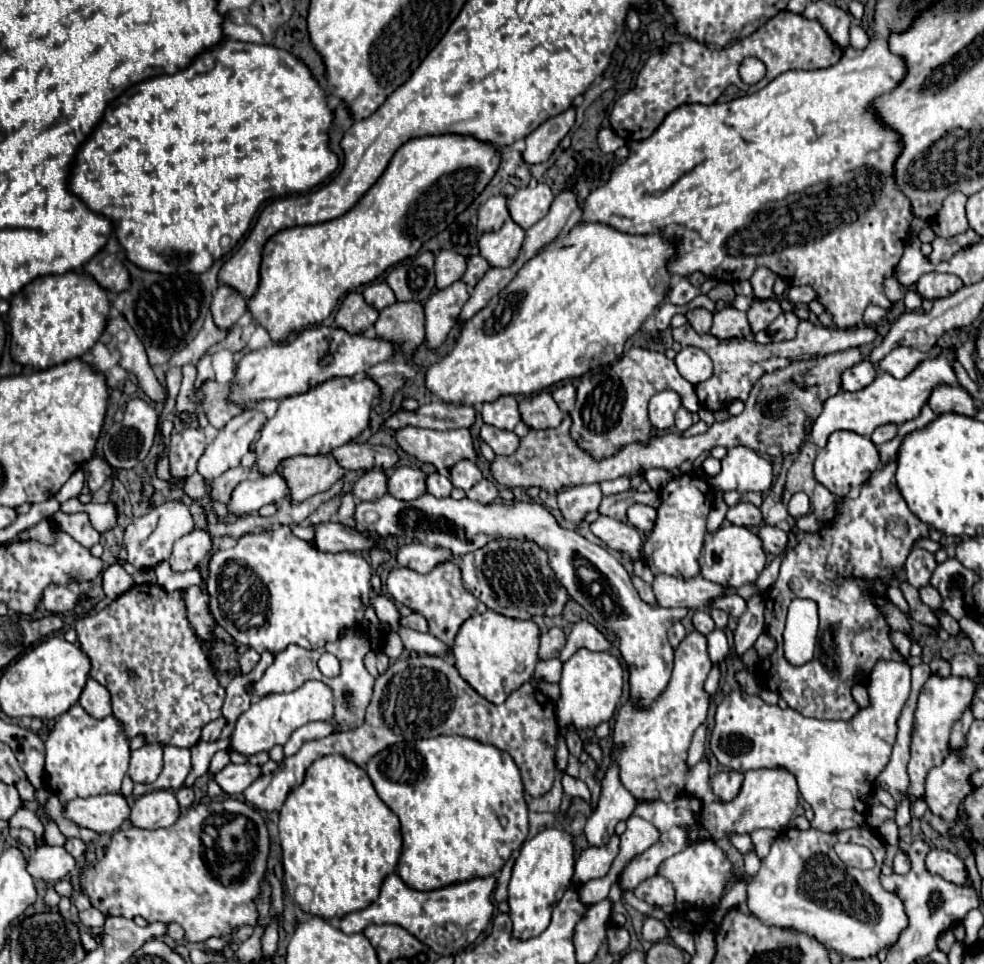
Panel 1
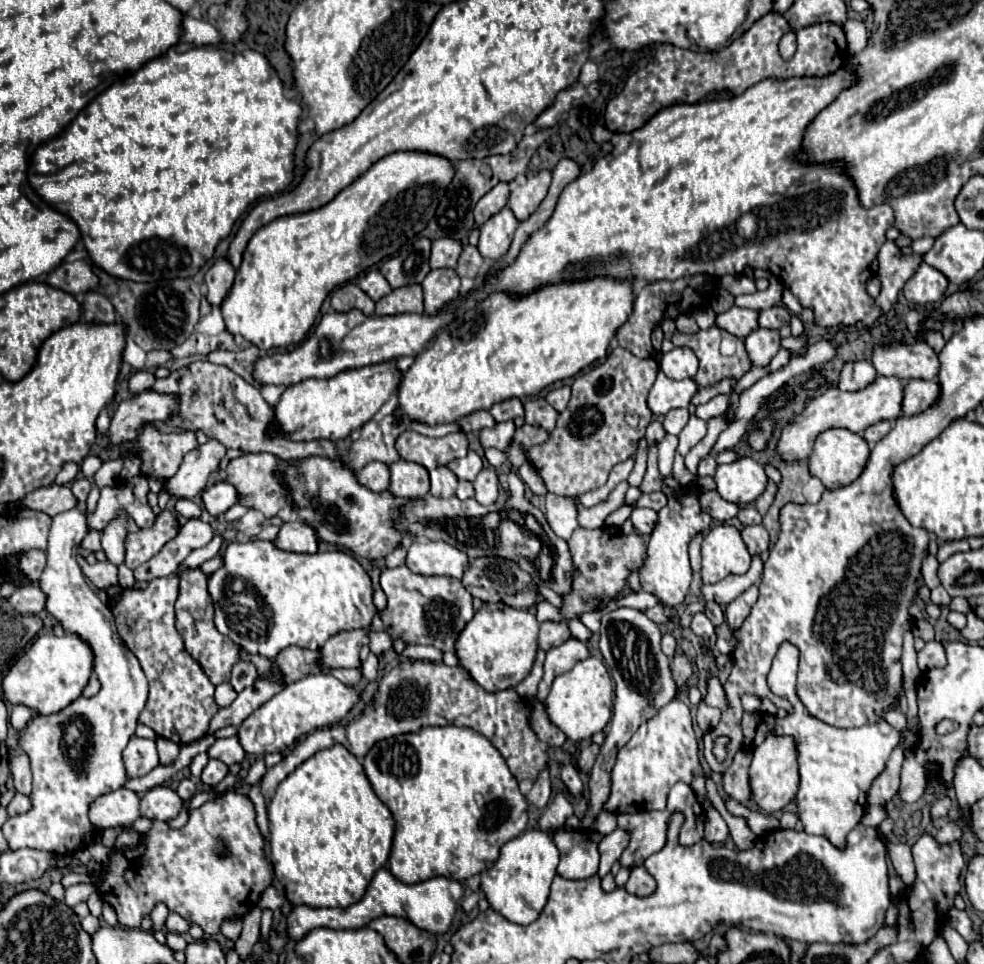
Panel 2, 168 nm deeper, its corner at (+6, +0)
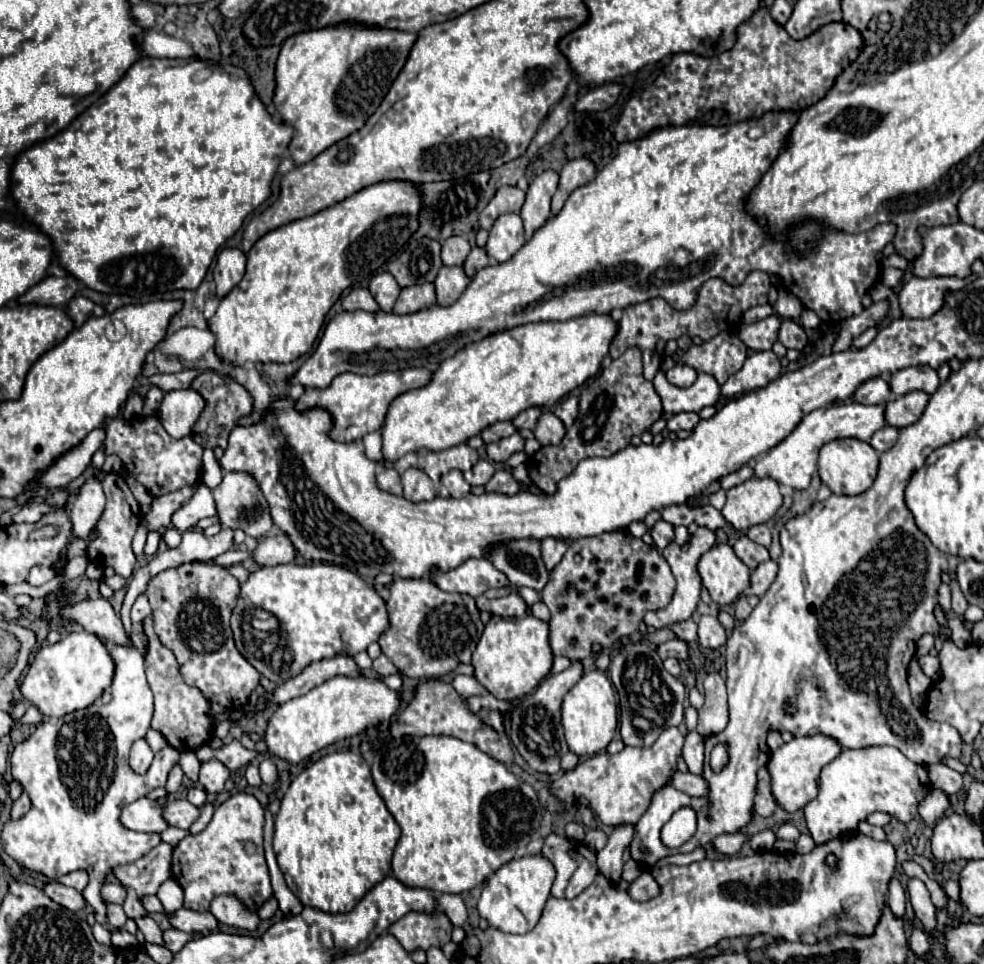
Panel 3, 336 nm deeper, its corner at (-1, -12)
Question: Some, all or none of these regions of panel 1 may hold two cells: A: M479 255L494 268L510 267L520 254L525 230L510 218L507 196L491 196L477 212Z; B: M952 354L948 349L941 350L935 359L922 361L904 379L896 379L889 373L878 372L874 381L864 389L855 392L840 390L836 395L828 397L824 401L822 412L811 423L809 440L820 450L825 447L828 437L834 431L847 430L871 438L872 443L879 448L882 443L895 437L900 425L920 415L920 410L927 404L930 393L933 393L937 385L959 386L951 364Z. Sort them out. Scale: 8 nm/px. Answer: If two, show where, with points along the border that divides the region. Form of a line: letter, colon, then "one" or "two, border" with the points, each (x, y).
A: two, border (509, 218), (498, 228), (483, 232), (480, 235)
B: two, border (898, 426), (893, 423), (880, 424), (871, 433), (871, 437)

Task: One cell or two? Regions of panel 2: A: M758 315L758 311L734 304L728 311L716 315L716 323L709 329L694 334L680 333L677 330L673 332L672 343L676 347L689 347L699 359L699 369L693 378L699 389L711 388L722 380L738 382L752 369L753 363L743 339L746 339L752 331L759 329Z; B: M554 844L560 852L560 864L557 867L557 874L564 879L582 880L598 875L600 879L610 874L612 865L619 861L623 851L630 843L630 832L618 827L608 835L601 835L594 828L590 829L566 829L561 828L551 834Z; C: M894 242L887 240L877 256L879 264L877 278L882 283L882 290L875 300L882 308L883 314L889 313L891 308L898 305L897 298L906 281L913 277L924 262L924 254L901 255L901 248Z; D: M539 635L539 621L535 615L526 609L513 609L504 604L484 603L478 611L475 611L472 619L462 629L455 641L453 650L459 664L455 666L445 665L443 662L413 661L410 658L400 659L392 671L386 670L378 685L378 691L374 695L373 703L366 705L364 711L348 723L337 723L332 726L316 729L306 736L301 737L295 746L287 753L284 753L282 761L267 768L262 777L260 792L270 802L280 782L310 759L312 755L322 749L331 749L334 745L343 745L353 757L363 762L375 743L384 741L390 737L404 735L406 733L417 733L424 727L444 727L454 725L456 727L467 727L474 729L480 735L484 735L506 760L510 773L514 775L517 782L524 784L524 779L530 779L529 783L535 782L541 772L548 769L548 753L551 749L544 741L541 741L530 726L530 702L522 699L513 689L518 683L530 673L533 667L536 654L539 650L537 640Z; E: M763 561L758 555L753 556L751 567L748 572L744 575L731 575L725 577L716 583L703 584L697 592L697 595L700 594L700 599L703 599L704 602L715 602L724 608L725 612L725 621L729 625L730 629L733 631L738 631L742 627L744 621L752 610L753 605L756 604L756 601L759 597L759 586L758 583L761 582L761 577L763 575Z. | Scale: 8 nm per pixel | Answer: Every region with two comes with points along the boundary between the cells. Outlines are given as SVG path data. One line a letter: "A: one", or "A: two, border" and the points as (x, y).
A: two, border (715, 324), (717, 327), (734, 334), (742, 340)
B: two, border (604, 836), (598, 845), (599, 862), (597, 874)
C: one
D: two, border (458, 664), (487, 692), (496, 693), (505, 688), (512, 688)
E: two, border (757, 584), (751, 584), (724, 608)

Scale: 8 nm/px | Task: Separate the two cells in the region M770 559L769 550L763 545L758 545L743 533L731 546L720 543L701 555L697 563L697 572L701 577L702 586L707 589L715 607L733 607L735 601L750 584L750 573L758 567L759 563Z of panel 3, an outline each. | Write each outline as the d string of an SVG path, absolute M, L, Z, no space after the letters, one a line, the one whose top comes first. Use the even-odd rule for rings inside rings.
M743 533L741 537L732 545L735 556L739 557L743 564L747 565L750 570L758 567L759 563L770 559L769 550L763 545L758 545L752 539Z
M728 543L715 545L704 555L701 555L697 563L697 572L701 577L702 586L709 592L715 607L733 607L735 601L739 599L750 584L751 570L743 564L743 561L739 560L739 557L735 556L735 551Z

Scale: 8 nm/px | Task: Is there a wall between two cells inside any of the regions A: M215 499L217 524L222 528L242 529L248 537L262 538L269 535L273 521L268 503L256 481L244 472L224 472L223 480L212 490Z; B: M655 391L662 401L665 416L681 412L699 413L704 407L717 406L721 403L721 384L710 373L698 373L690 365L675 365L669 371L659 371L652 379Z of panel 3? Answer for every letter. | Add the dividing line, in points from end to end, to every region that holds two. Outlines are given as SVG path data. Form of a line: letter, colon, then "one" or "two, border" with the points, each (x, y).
A: one
B: two, border (666, 372), (664, 374), (665, 377), (680, 387), (689, 386), (695, 380), (698, 373)

